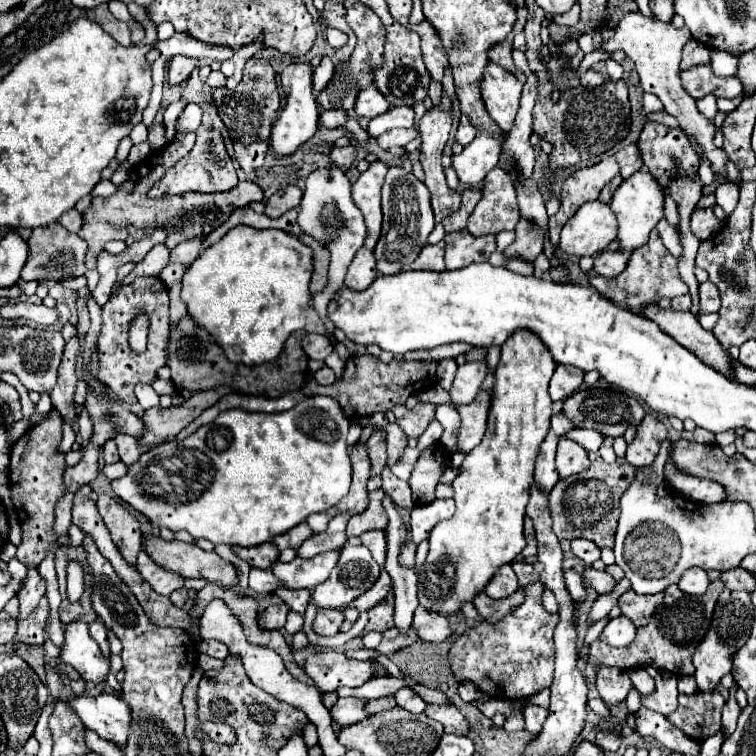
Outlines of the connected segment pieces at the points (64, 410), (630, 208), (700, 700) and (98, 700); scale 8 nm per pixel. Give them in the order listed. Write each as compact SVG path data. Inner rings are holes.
M72 338L70 342L66 342L64 346L64 356L58 368L58 382L54 386L54 390L50 392L52 396L52 406L60 412L62 420L74 424L76 422L76 404L72 402L74 390L76 390L76 358L78 354L78 338Z
M638 170L634 176L626 178L618 186L610 202L610 208L616 212L618 218L618 240L622 242L622 250L632 252L648 242L650 230L664 218L664 196L666 190L646 170Z
M716 690L692 696L680 694L676 712L666 718L686 736L702 742L720 730L720 712L724 702L726 700Z
M72 696L70 706L88 730L94 730L104 740L114 742L118 748L126 748L132 714L130 706L120 696Z

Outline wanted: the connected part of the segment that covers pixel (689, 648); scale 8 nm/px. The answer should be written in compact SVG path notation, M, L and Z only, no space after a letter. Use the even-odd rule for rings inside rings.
M712 580L708 586L708 592L704 596L688 596L684 592L680 592L680 588L676 584L666 588L666 596L664 602L658 606L658 610L654 612L654 618L650 620L648 626L640 626L638 634L634 638L632 644L624 646L624 648L612 648L602 640L594 640L590 646L590 662L586 664L586 678L590 682L594 682L594 670L596 664L608 664L608 666L618 666L622 670L630 668L630 666L640 666L640 668L656 668L656 670L668 670L676 676L690 676L694 674L694 664L692 664L692 656L696 646L700 644L700 640L704 638L706 630L710 628L710 620L712 620L712 612L718 600L718 594L722 592L722 582L720 580Z

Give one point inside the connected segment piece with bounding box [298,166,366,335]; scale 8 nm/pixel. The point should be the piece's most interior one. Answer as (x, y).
(327, 213)

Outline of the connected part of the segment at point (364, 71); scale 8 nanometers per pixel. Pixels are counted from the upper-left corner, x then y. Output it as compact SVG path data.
M354 4L352 8L348 8L346 14L348 22L358 22L358 44L352 52L352 56L346 62L340 62L334 68L334 76L328 82L328 86L318 94L318 102L322 104L322 108L342 108L342 110L352 110L354 102L358 98L358 90L370 86L374 82L374 70L378 70L378 66L382 66L384 62L384 26L380 22L380 18L364 4Z

